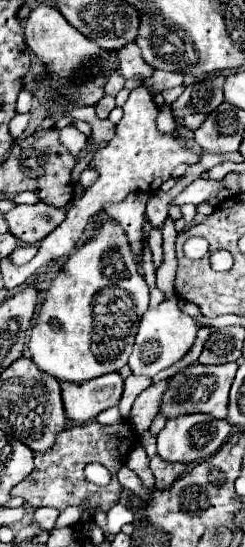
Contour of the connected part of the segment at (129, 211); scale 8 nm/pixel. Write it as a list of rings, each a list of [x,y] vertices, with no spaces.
[[[133,193],[117,205],[107,205],[105,213],[109,213],[117,223],[121,223],[121,227],[125,229],[125,233],[129,237],[133,253],[139,257],[141,255],[141,239],[143,239],[141,227],[143,227],[143,219],[145,219],[143,193]]]

